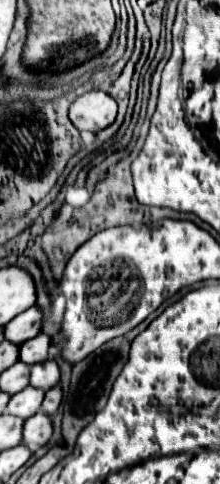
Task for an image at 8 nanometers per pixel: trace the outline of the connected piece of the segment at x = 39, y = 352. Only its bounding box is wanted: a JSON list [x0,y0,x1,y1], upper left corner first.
[19,334,51,364]

